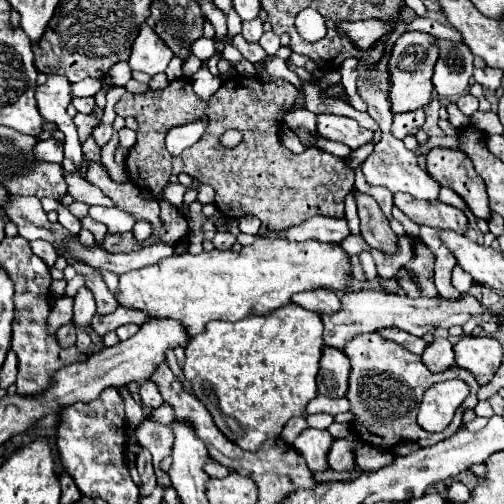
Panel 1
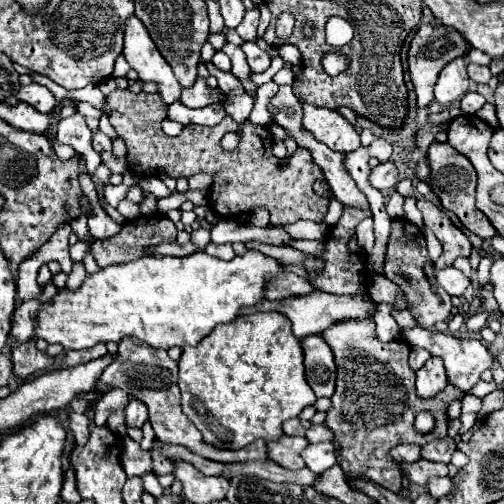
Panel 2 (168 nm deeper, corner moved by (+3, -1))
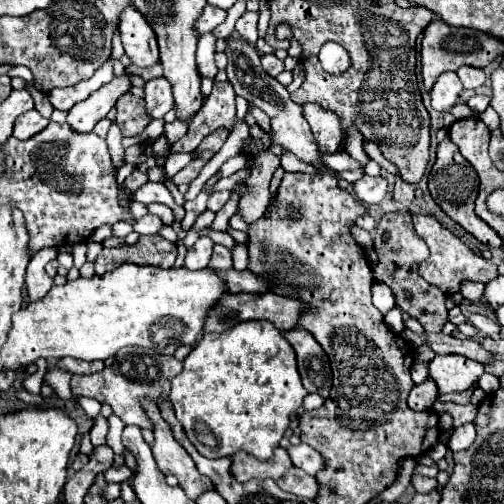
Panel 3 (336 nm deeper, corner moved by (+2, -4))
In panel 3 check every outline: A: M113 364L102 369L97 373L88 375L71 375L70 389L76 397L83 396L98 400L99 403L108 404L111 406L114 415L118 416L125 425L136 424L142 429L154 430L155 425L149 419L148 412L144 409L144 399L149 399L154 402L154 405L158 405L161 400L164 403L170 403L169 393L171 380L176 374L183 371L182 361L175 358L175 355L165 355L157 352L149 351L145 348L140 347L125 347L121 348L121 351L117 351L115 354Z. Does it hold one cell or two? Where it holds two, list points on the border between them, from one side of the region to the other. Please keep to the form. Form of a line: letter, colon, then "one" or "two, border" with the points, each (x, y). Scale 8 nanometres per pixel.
A: one

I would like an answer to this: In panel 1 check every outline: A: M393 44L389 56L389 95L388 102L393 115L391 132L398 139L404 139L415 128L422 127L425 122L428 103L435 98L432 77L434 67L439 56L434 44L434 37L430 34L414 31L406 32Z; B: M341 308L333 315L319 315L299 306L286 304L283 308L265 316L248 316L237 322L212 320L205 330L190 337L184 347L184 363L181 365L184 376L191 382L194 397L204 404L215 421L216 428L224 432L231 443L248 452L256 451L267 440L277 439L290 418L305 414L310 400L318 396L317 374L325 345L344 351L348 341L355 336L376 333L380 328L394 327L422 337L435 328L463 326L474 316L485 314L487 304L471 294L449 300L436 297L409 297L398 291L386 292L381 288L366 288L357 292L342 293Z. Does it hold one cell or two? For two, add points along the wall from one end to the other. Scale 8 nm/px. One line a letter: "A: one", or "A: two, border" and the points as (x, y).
A: two, border (424, 109), (417, 108), (411, 111), (394, 113)
B: two, border (321, 315), (320, 320), (323, 324), (322, 337), (326, 344)

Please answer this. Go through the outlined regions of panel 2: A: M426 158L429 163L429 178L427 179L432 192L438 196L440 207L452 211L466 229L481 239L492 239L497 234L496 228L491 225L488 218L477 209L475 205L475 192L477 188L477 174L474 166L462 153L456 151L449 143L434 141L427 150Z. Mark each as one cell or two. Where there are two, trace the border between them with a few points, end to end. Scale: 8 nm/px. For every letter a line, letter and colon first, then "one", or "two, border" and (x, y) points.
A: one

